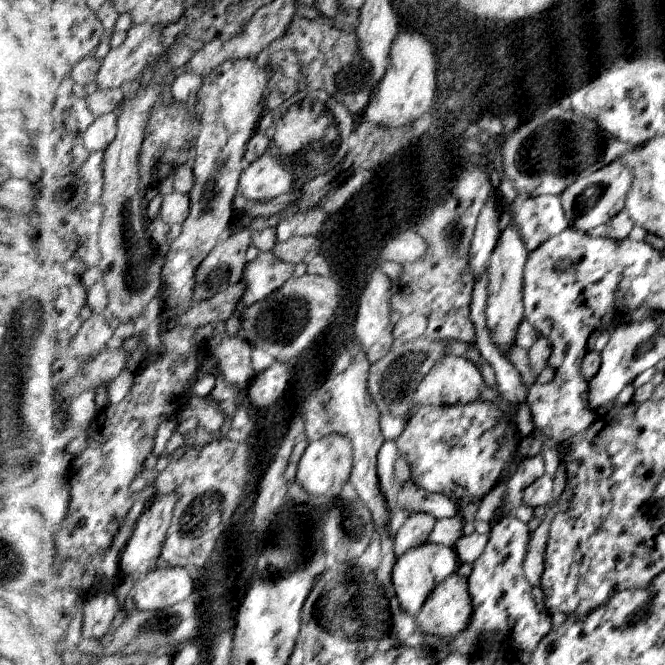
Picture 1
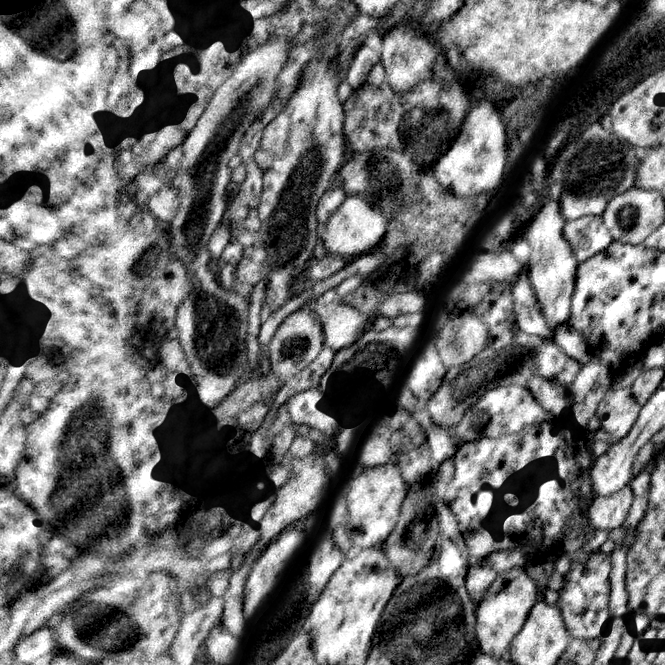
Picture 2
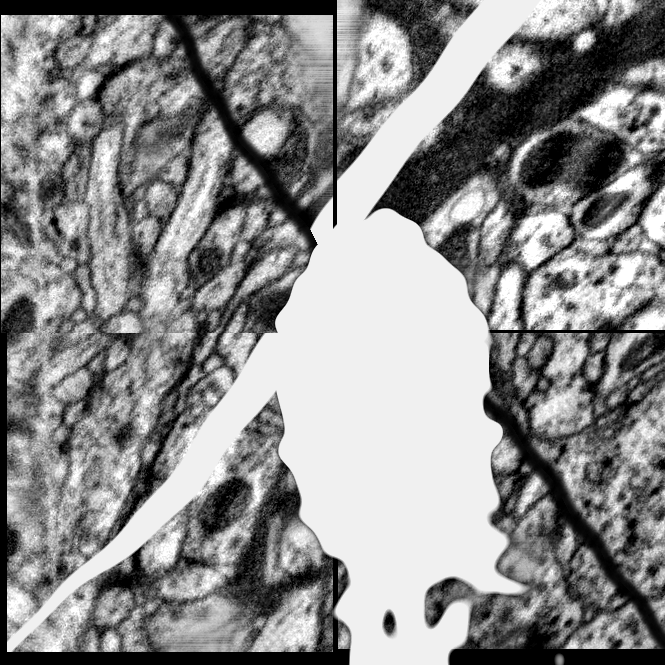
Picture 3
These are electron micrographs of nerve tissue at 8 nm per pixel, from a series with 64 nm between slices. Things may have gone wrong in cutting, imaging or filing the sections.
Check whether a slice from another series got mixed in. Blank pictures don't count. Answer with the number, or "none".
none

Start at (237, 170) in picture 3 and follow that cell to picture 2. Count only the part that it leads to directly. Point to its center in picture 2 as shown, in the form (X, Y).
(359, 229)

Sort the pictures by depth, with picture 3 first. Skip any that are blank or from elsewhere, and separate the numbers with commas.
3, 1, 2

